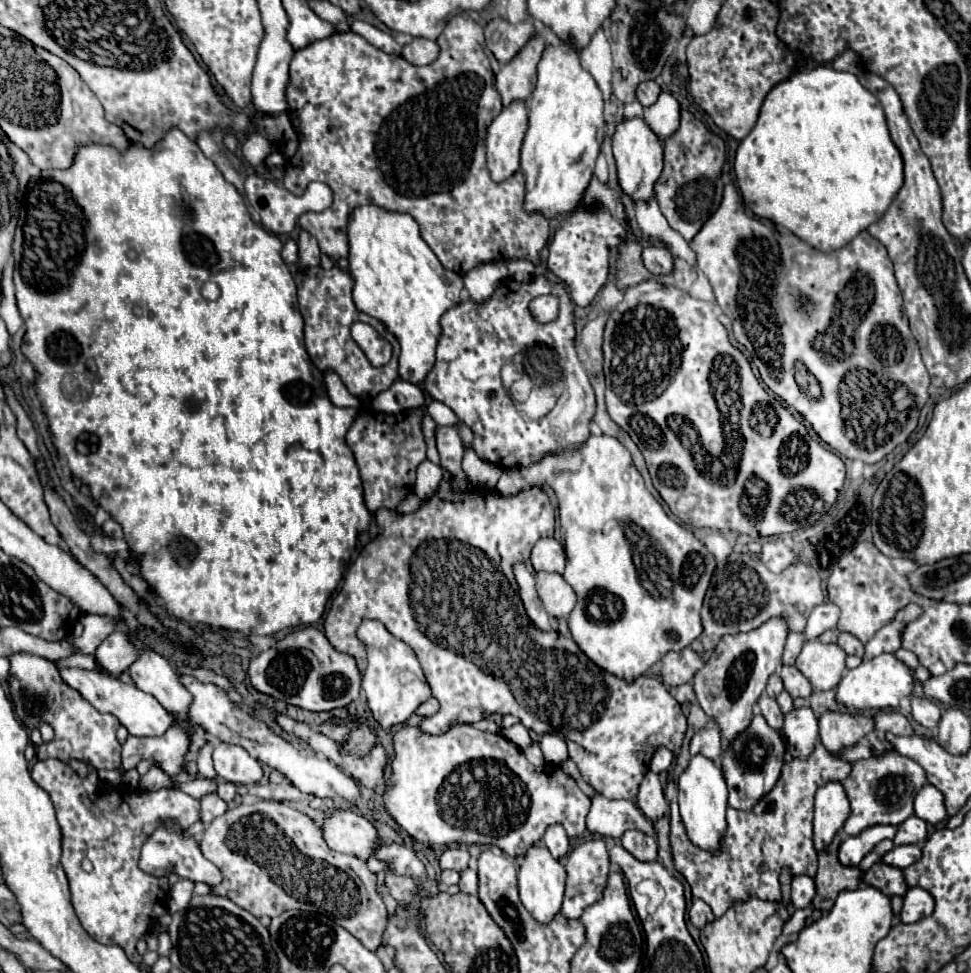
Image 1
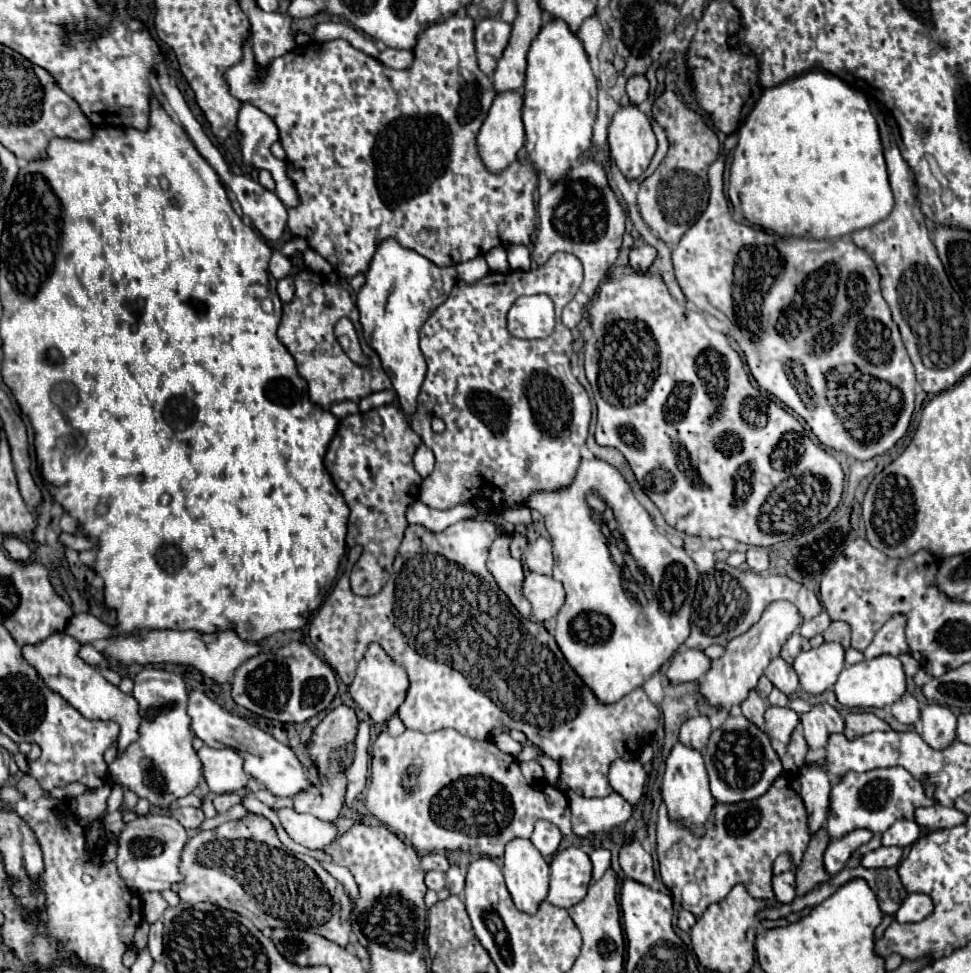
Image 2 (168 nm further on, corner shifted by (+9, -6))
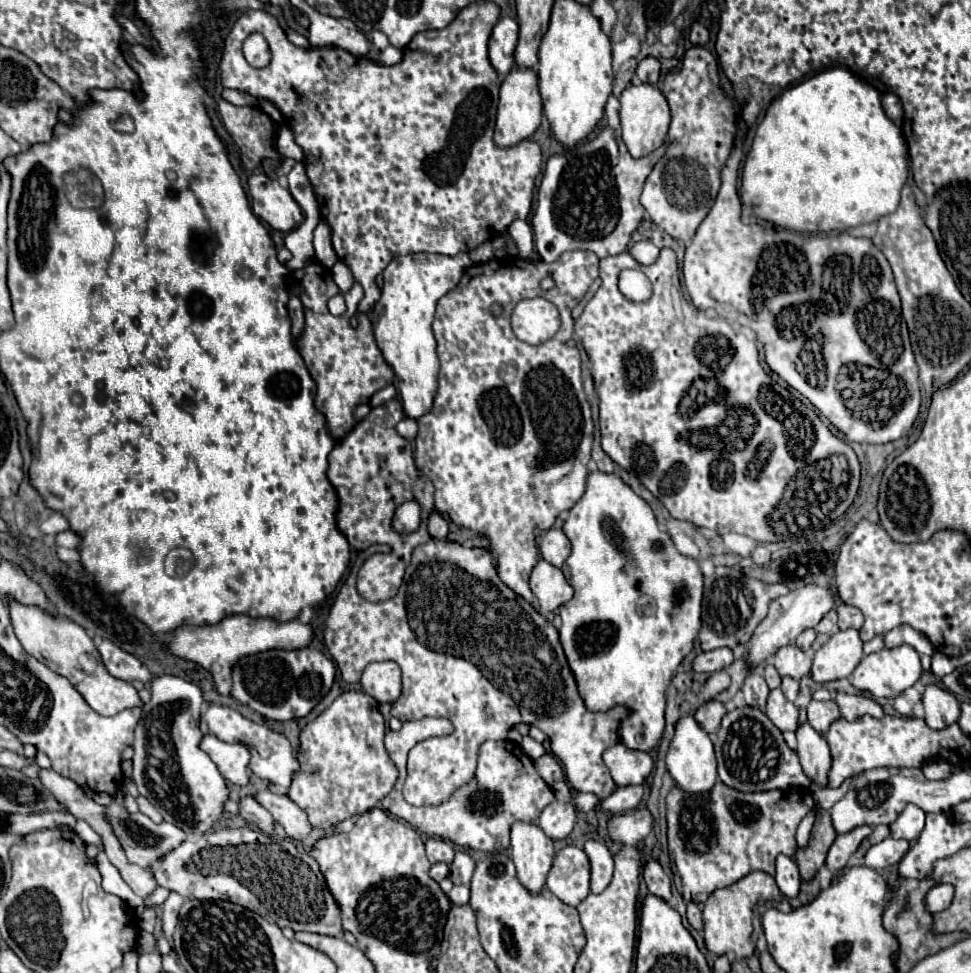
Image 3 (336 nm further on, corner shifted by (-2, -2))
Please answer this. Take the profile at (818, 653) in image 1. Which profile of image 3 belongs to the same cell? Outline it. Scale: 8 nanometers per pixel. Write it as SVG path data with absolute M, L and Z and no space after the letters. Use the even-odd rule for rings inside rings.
M855 629L837 631L819 651L813 655L811 677L815 683L823 685L829 681L845 679L853 673L863 657L863 641Z

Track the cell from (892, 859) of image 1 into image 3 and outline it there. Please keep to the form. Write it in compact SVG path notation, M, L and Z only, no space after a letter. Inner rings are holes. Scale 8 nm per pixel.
M887 837L881 843L873 845L867 855L865 855L865 865L871 869L889 869L893 865L897 865L903 855L907 853L909 843L905 839L893 839Z

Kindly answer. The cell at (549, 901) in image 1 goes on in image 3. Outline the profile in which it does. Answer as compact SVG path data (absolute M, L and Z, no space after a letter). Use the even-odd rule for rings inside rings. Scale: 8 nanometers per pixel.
M515 823L511 827L511 859L521 885L529 893L539 895L555 859L553 841L537 825Z

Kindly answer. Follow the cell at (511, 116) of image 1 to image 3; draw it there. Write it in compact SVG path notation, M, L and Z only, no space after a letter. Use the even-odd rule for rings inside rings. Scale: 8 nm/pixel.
M511 69L511 73L501 83L501 99L497 109L497 125L493 141L501 149L509 149L525 139L529 139L541 125L541 97L537 89L537 75L533 69Z

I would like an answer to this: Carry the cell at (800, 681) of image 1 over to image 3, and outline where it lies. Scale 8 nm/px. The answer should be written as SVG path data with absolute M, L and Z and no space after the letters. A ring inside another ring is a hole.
M787 645L775 653L773 665L781 677L791 677L799 681L811 673L811 655L803 653L795 645Z

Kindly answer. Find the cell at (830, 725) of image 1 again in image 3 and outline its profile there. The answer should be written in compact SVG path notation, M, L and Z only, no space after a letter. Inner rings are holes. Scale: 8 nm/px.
M829 699L829 701L811 701L809 707L807 707L807 717L809 717L809 725L817 733L825 735L827 729L831 727L831 723L841 717L841 713L839 713L839 705L833 699Z

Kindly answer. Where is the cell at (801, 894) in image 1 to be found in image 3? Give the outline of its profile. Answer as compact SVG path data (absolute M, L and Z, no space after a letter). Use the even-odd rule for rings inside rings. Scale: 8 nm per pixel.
M779 855L777 857L777 875L775 875L777 887L781 889L781 893L785 897L797 897L799 895L799 887L801 887L801 877L799 877L799 869L795 865L795 861L791 857Z

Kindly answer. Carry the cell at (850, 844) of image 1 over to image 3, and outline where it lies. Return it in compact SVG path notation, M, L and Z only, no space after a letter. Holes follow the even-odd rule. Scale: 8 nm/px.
M863 825L863 827L855 827L853 831L845 833L845 835L837 835L837 839L833 841L829 853L827 853L827 869L831 873L837 873L837 871L843 871L847 867L847 861L849 857L857 851L859 843L869 837L873 833L873 829L869 825Z

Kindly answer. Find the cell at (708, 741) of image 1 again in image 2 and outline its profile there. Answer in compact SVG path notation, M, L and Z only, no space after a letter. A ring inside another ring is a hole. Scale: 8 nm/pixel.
M698 715L688 719L682 729L680 729L680 743L692 747L692 749L704 749L704 745L708 743L708 737L712 733L710 721L706 715Z

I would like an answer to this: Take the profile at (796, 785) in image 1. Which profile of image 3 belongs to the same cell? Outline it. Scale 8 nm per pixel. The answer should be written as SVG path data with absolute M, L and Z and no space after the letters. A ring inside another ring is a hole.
M717 783L711 793L691 795L691 793L683 793L679 787L673 787L671 793L667 795L667 827L669 827L669 855L671 855L673 863L677 865L675 875L673 875L677 891L683 893L683 889L685 889L687 893L691 893L691 901L703 903L713 891L723 889L723 887L727 887L727 885L733 885L735 881L743 879L743 877L749 875L751 871L763 871L763 873L767 873L767 875L775 875L775 857L781 855L781 853L787 855L787 857L793 857L793 855L795 855L795 849L797 849L795 829L797 829L799 821L801 821L813 807L815 807L815 803L811 801L811 795L809 795L809 807L807 807L807 803L803 801L803 795L793 793L793 799L791 799L791 793L785 793L785 791L779 791L779 789L777 789L777 791L763 791L763 793L739 793L739 791L735 791L735 789L731 789L731 787L723 785L723 783Z

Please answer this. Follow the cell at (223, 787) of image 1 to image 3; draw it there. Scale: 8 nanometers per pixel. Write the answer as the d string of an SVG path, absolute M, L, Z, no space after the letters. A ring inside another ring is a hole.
M247 795L247 797L239 799L239 815L245 821L255 823L263 833L273 835L273 817L271 817L271 813L267 813L267 809L263 809L263 805L259 805L259 801L255 801L253 795Z

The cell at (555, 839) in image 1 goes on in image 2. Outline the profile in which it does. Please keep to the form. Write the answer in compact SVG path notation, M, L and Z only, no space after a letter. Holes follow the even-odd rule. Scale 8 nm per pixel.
M536 821L536 827L534 827L534 833L530 837L530 841L534 843L534 847L544 855L544 857L550 857L556 853L558 845L560 845L560 839L562 839L562 833L560 829L550 823L550 821Z

